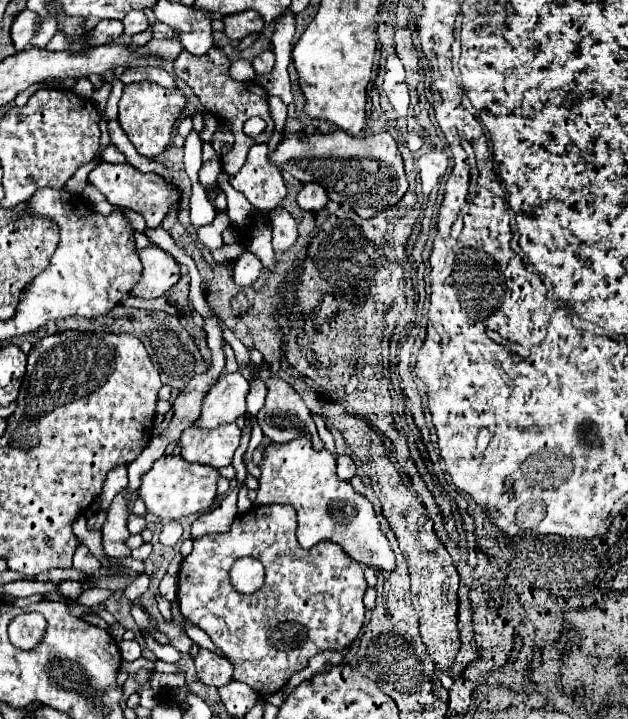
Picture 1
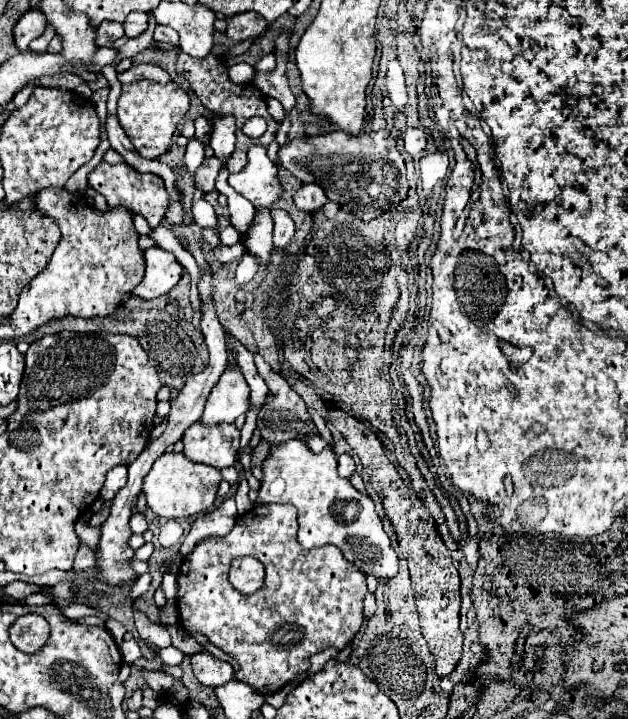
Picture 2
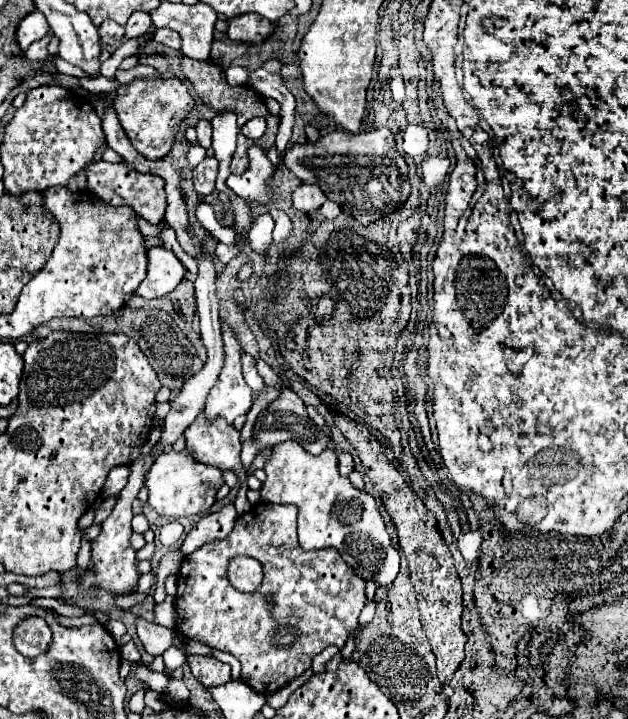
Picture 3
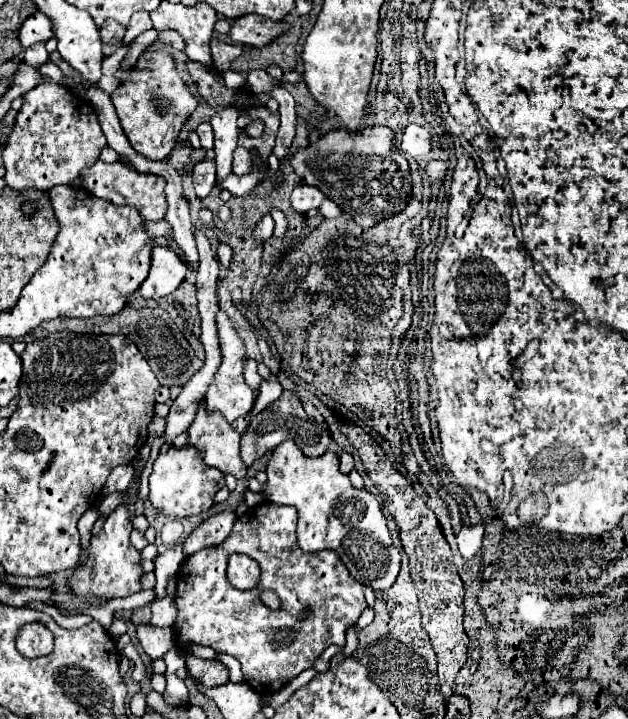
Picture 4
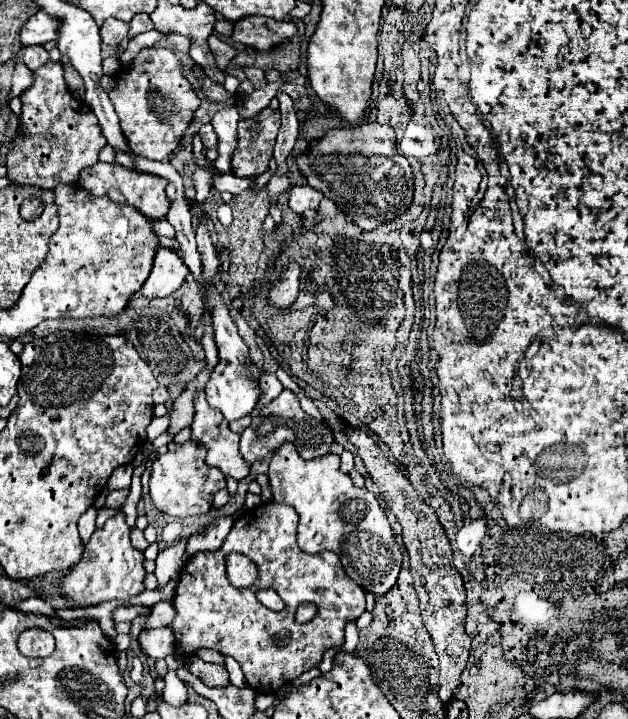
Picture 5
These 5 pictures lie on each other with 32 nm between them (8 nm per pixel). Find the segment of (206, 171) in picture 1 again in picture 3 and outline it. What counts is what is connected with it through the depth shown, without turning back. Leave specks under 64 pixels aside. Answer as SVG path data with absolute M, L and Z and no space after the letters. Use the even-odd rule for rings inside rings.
M204 158L198 168L194 168L194 188L200 196L206 196L214 190L214 180L218 174L218 160Z

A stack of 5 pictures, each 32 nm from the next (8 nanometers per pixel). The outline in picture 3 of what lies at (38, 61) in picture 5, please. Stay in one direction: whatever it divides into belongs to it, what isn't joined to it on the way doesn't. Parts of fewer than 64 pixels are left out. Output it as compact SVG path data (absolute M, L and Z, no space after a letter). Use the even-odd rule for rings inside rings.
M50 32L46 38L40 38L40 40L32 42L32 44L30 44L30 48L26 50L26 54L28 54L30 58L42 58L42 56L46 58L46 56L48 56L48 50L46 50L46 46L48 46L50 38L52 38L52 32Z

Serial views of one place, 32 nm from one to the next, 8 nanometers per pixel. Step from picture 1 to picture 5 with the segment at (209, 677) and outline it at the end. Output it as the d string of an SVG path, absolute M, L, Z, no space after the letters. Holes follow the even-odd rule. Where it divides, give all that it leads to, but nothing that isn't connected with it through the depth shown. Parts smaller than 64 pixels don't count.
M190 656L186 660L186 666L188 666L188 670L194 676L198 676L210 688L214 688L214 686L228 686L230 684L228 670L226 670L224 664L210 664L210 662L200 660L198 656Z

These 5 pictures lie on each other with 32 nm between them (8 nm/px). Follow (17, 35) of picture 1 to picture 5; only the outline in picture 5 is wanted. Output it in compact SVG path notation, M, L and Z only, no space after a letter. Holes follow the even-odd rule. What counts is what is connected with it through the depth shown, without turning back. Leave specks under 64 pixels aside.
M38 10L32 18L28 18L28 22L24 24L24 28L20 32L22 46L46 44L50 40L56 40L56 32L58 32L56 24L58 22L54 18L50 18L46 12Z

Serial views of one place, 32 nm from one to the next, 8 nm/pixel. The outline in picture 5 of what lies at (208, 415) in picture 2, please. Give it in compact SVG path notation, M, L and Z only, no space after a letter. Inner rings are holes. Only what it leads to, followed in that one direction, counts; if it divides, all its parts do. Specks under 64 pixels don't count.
M216 288L210 290L210 306L212 306L212 320L214 320L214 330L216 330L216 346L218 346L220 362L218 362L216 370L212 372L212 380L206 386L206 398L208 398L208 404L212 408L220 410L224 414L224 418L228 422L232 422L232 420L238 420L238 418L250 414L256 408L256 402L258 402L262 392L248 378L248 364L250 364L248 348L246 348L244 340L240 338L240 334L238 334L230 314L228 314L226 306L222 304Z

